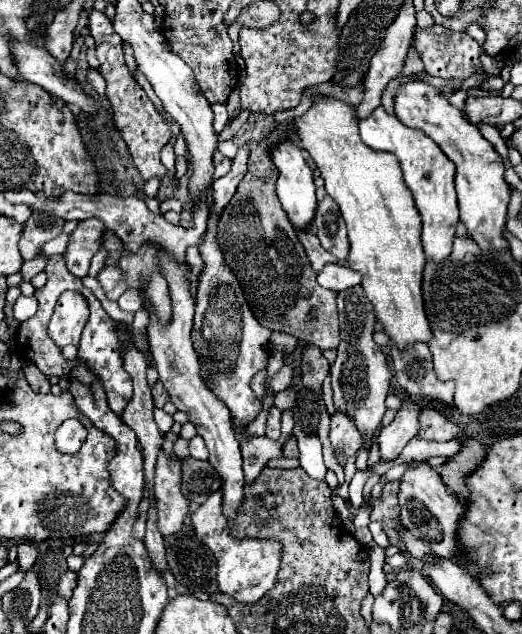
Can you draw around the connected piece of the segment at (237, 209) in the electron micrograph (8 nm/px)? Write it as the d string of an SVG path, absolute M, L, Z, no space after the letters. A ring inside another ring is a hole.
M293 121L281 123L277 129L271 131L271 135L263 143L259 143L257 147L251 149L249 171L243 177L243 181L239 183L239 189L237 189L235 197L231 199L231 205L227 205L227 209L223 211L223 217L219 219L217 241L225 253L227 265L241 279L245 297L253 309L255 319L263 327L267 327L271 331L289 333L303 343L317 345L319 349L337 349L337 345L339 345L339 315L337 315L337 307L335 307L337 293L329 291L317 283L317 275L311 269L309 257L307 257L301 241L297 239L295 227L291 225L287 213L281 209L281 203L275 193L277 169L269 157L269 149L271 149L271 145L275 145L275 139L287 139L287 135L291 135L291 133L295 133ZM311 311L317 311L317 317L311 317L309 315Z

